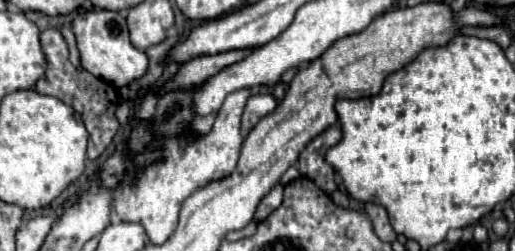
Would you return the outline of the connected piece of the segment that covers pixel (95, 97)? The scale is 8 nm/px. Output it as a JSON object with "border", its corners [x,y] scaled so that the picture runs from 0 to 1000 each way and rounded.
{"border":[[[107,108],[87,116],[80,131],[80,187],[87,203],[87,227],[91,227],[95,259],[91,259],[87,307],[72,323],[68,363],[80,371],[80,378],[103,378],[103,386],[118,394],[126,418],[138,418],[157,458],[157,474],[161,474],[161,490],[173,522],[169,625],[181,641],[216,578],[216,562],[219,562],[219,546],[231,514],[231,482],[223,466],[223,434],[231,418],[231,371],[216,339],[208,339],[204,323],[188,323],[173,291],[165,291],[165,283],[157,291],[138,259],[134,195],[130,195],[130,171],[126,171],[115,116],[107,116]]]}

